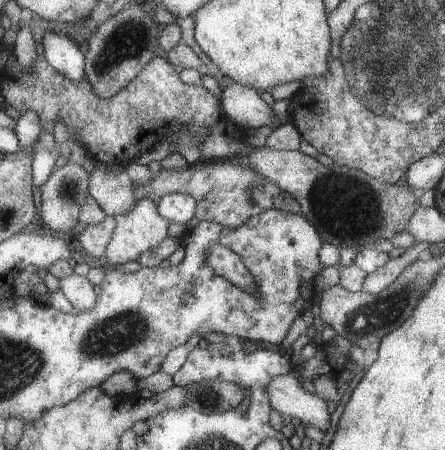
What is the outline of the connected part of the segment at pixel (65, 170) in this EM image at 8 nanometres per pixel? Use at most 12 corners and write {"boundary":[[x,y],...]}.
{"boundary":[[77,164],[53,170],[41,187],[44,228],[67,232],[88,198]]}

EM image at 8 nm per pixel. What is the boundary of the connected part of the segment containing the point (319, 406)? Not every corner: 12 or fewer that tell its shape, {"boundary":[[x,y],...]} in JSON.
{"boundary":[[295,373],[267,386],[271,408],[322,432],[325,401],[301,387]]}

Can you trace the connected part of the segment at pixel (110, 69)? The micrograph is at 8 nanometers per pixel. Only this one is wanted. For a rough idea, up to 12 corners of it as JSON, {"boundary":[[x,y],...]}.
{"boundary":[[143,1],[98,24],[84,76],[98,97],[126,87],[159,50]]}

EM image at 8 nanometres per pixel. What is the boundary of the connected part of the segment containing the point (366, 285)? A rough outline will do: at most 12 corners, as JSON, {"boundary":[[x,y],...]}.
{"boundary":[[425,241],[366,273],[360,291],[381,292],[408,264],[424,256]]}

